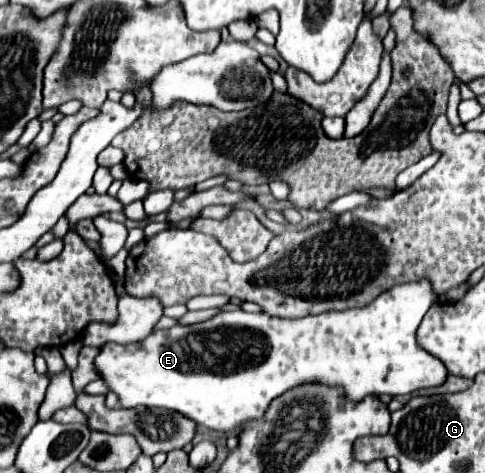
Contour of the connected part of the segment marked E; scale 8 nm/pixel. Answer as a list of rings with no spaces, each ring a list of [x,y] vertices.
[[[423,278],[385,290],[385,294],[379,294],[365,308],[341,312],[329,310],[325,314],[305,316],[299,320],[285,320],[269,314],[249,314],[243,310],[221,312],[213,320],[201,324],[173,326],[169,330],[151,332],[141,342],[125,346],[107,342],[101,346],[95,358],[95,366],[99,378],[111,392],[117,394],[121,408],[167,408],[181,412],[199,426],[207,426],[219,432],[229,432],[235,428],[243,430],[245,422],[265,414],[273,398],[307,382],[339,386],[343,388],[345,396],[355,402],[369,394],[397,396],[441,386],[447,380],[449,370],[439,358],[431,356],[415,342],[415,332],[435,300],[437,294],[433,294],[431,282]]]

